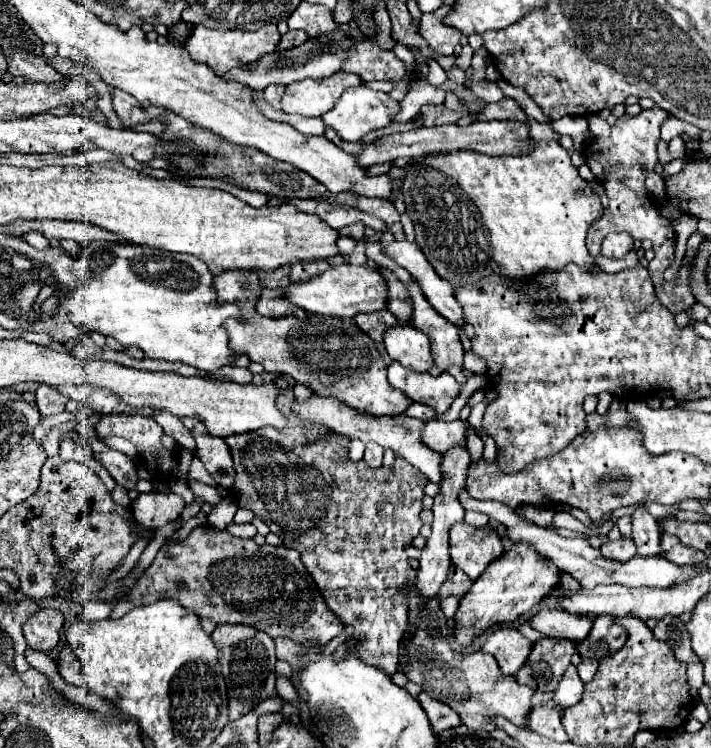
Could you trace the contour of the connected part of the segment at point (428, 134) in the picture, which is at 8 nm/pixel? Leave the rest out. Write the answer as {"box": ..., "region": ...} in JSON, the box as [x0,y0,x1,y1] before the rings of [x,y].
{"box":[359,121,531,167],"region":[[[475,121],[467,127],[459,125],[441,125],[441,127],[429,127],[429,129],[413,129],[411,135],[407,133],[407,139],[401,133],[381,137],[379,141],[373,141],[371,145],[363,145],[363,151],[359,153],[359,165],[371,167],[375,163],[387,163],[395,161],[399,157],[423,157],[437,151],[477,151],[485,155],[523,155],[531,153],[531,135],[529,125],[521,121]]]}

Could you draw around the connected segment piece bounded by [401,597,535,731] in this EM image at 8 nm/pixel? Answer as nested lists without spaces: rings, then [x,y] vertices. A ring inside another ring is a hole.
[[[429,599],[425,605],[413,603],[409,609],[409,623],[415,623],[415,635],[403,639],[401,645],[407,645],[407,679],[419,683],[427,695],[437,701],[443,701],[453,711],[459,713],[461,721],[469,729],[485,729],[493,731],[495,725],[491,723],[493,717],[505,717],[507,721],[515,723],[517,727],[527,725],[527,715],[531,711],[531,695],[535,693],[527,685],[519,685],[515,675],[501,673],[495,657],[489,653],[451,653],[447,637],[451,635],[447,627],[447,619],[439,609],[439,599]],[[453,655],[453,657],[451,657]]]

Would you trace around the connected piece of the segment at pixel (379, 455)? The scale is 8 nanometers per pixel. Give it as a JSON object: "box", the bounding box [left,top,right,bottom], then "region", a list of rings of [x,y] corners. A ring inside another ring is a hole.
{"box":[363,443,385,469],"region":[[[367,443],[365,455],[363,455],[365,463],[367,463],[369,467],[373,467],[373,469],[381,467],[381,461],[383,461],[383,451],[385,451],[385,449],[383,449],[381,445],[377,445],[377,443]]]}

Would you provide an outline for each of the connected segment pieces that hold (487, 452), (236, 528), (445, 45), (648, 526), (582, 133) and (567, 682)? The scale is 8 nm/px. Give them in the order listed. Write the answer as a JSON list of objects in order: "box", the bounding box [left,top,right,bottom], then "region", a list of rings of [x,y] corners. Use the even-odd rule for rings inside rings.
[{"box":[479,430,497,463],"region":[[[483,430],[479,432],[479,437],[482,439],[484,444],[483,459],[485,459],[487,463],[493,463],[495,457],[497,457],[497,449],[493,438],[490,435],[487,435]]]},{"box":[227,523,257,537],"region":[[[245,523],[245,525],[229,525],[227,527],[227,531],[231,531],[233,535],[237,535],[237,537],[255,537],[257,535],[257,529],[255,529],[255,525],[251,525],[251,523]]]},{"box":[419,7,461,55],"region":[[[441,7],[433,13],[425,13],[421,17],[421,25],[419,25],[419,33],[423,35],[423,39],[439,53],[443,55],[453,55],[455,45],[461,39],[461,33],[453,27],[443,25],[443,17],[451,11],[451,7]]]},{"box":[631,507,663,557],"region":[[[639,507],[633,513],[633,535],[631,539],[635,541],[637,555],[641,557],[657,557],[663,555],[661,549],[661,533],[657,527],[655,517],[651,517],[645,507]]]},{"box":[551,117,591,151],"region":[[[563,117],[563,119],[555,119],[551,121],[551,127],[561,133],[561,135],[569,135],[577,147],[577,151],[583,151],[583,145],[587,141],[587,137],[591,137],[589,131],[589,123],[585,117]]]},{"box":[553,665,583,707],"region":[[[569,665],[569,669],[565,671],[565,675],[563,675],[563,679],[553,695],[553,699],[561,707],[573,707],[575,703],[581,701],[581,695],[583,695],[583,681],[579,679],[575,665]]]}]

